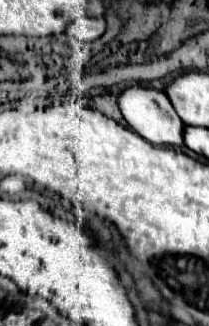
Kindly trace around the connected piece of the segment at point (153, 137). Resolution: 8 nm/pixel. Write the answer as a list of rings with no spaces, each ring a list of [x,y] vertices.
[[[128,86],[118,94],[118,108],[128,122],[130,128],[134,128],[136,134],[140,134],[150,144],[182,144],[182,120],[178,120],[178,114],[174,112],[168,96],[162,90],[156,88],[144,88],[144,86]]]

